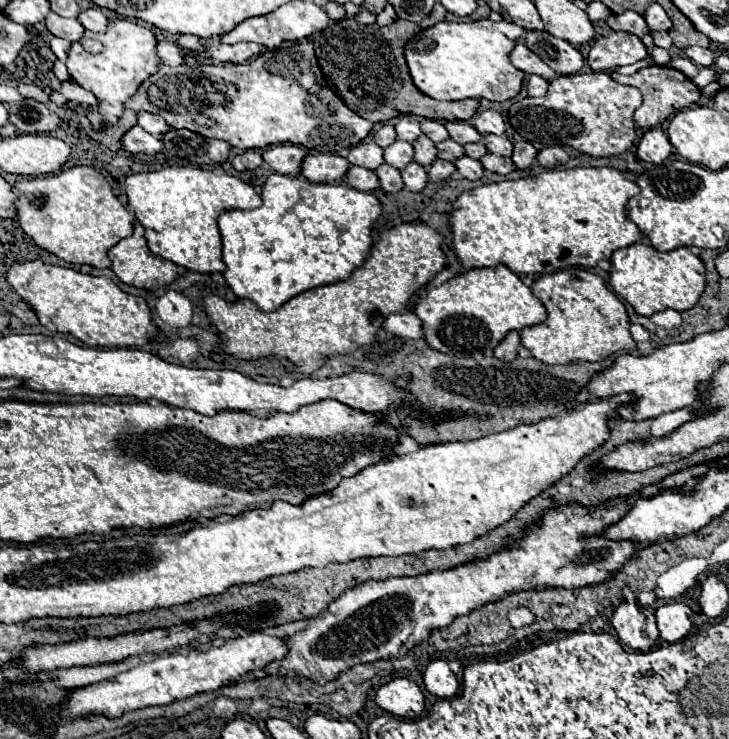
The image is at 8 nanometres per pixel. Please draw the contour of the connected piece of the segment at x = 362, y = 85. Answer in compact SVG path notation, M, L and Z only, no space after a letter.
M356 18L332 20L326 30L314 36L322 74L334 84L334 90L340 94L344 104L370 122L386 122L408 112L432 120L470 120L480 106L478 100L438 102L414 86L404 60L404 46L420 28L422 26L406 20L396 20L382 28L378 24L362 26Z

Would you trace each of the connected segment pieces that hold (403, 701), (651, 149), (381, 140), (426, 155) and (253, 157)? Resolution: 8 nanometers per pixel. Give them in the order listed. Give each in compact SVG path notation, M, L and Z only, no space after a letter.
M394 678L378 688L376 704L394 716L418 718L424 710L424 696L416 682L408 678Z
M658 128L648 130L636 148L636 154L642 160L652 162L652 164L662 164L670 156L670 152L672 152L672 144L670 144L668 136L666 136L666 132L662 132Z
M384 124L384 126L380 126L380 128L374 132L374 142L376 142L380 148L390 146L394 140L396 140L396 130L394 130L392 124Z
M424 134L418 136L412 142L412 146L414 146L414 160L418 164L422 164L424 168L428 168L436 160L436 144L428 136L424 136Z
M246 150L246 152L236 154L236 156L232 158L232 166L234 166L234 170L238 170L238 172L254 170L254 168L262 166L262 162L264 162L264 160L262 160L260 152L256 152L256 150Z

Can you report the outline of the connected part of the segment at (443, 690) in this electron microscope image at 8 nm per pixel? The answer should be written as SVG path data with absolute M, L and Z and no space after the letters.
M432 660L424 674L422 674L424 686L430 694L438 696L438 698L452 698L458 692L458 680L454 676L454 672L448 668L448 664L444 660Z

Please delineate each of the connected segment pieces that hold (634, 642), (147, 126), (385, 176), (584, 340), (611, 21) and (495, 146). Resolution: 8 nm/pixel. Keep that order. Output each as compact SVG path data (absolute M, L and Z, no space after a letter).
M622 602L614 610L612 626L618 632L620 642L630 646L632 650L646 652L658 640L658 628L652 610L636 602Z
M138 112L138 126L142 126L152 136L160 136L164 134L164 130L170 130L164 118L160 118L158 114L150 114L150 112Z
M382 164L376 168L376 174L378 174L378 180L380 180L380 188L384 192L398 192L404 188L404 182L400 178L400 172L388 164Z
M580 266L574 268L564 268L558 270L554 274L546 274L540 276L534 284L532 284L532 292L540 298L540 302L544 304L548 318L546 322L538 324L538 326L530 326L530 328L522 328L520 330L520 338L522 338L522 346L526 346L532 356L536 360L540 360L542 364L576 364L576 362L596 362L596 360L604 360L608 356L612 356L618 350L636 350L636 342L630 336L630 320L626 314L626 308L622 304L622 300L606 288L604 280L598 274L592 274Z
M626 10L626 12L620 14L620 16L618 16L618 14L612 14L612 16L608 18L608 26L610 26L612 30L630 32L630 34L634 34L634 36L638 36L638 38L644 38L644 36L650 32L646 20L644 20L640 14L632 12L632 10Z
M486 134L482 138L482 142L484 142L484 146L488 148L490 154L496 154L496 156L512 156L512 144L510 144L510 140L504 134L500 134L500 136Z

